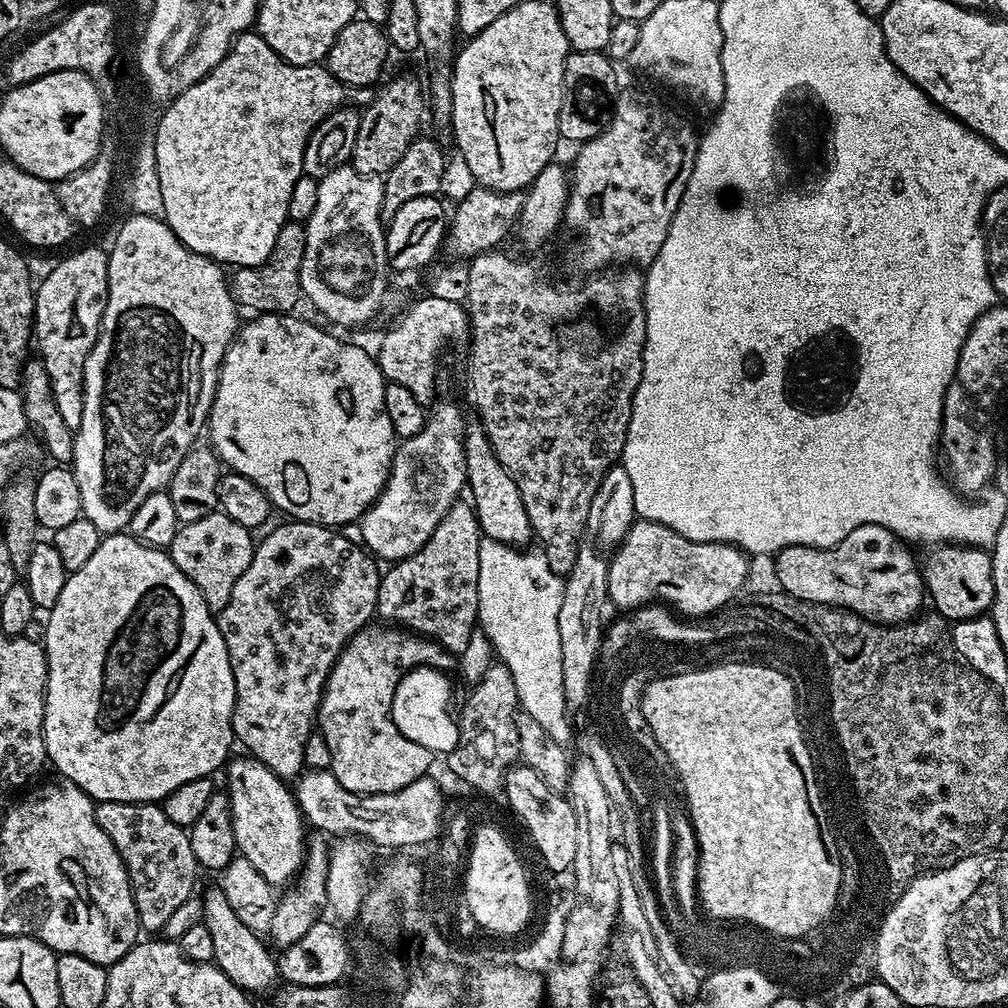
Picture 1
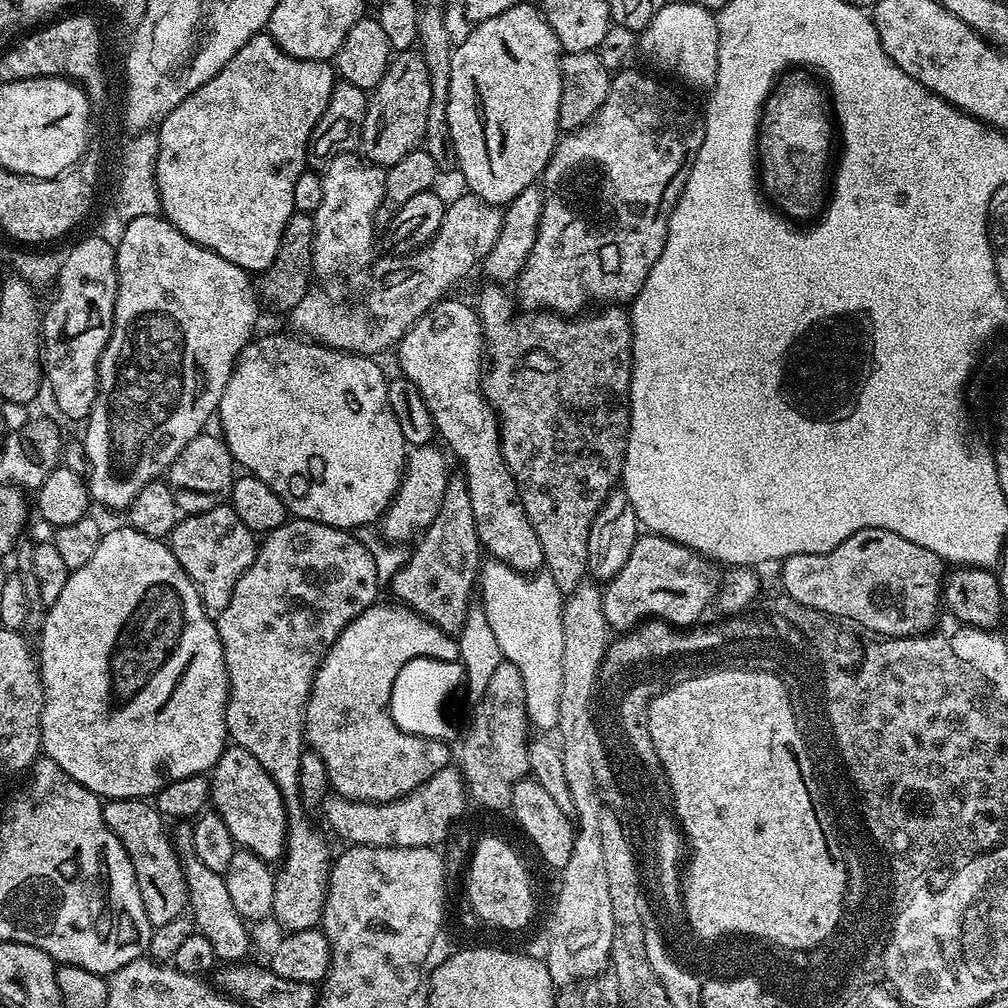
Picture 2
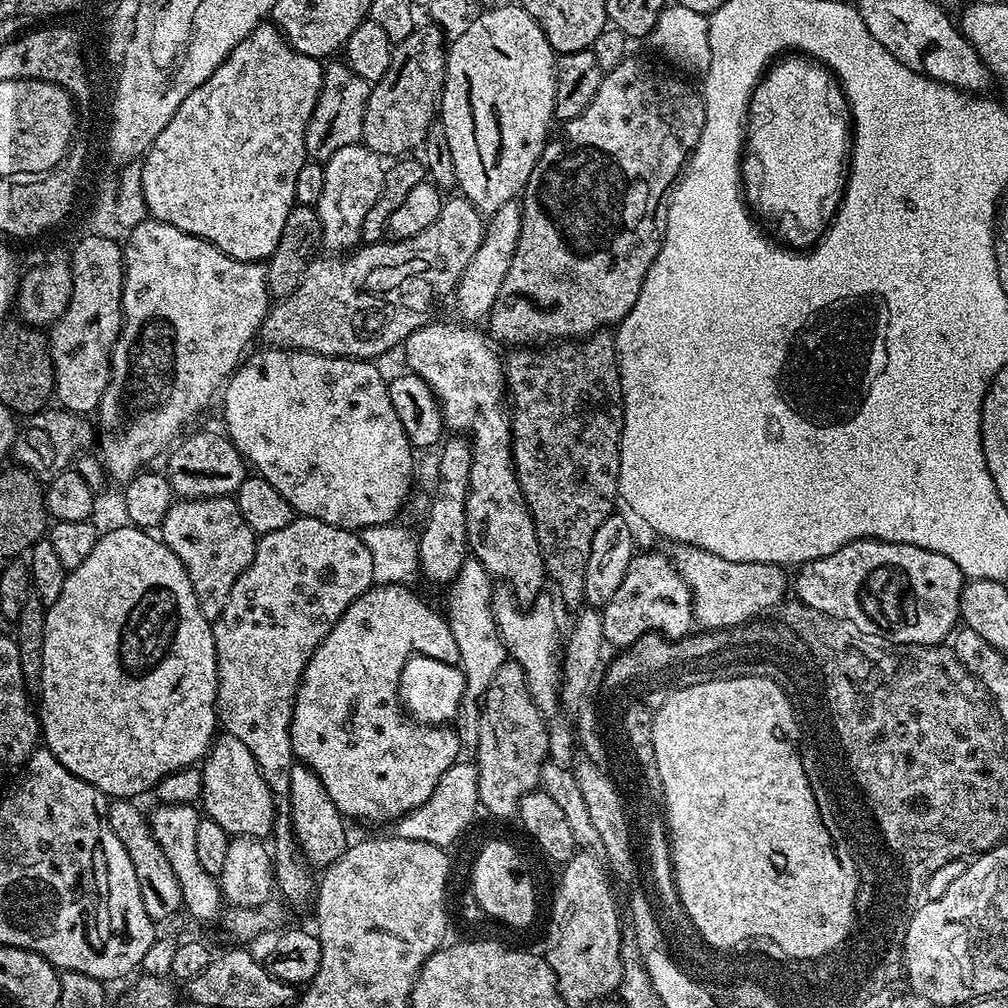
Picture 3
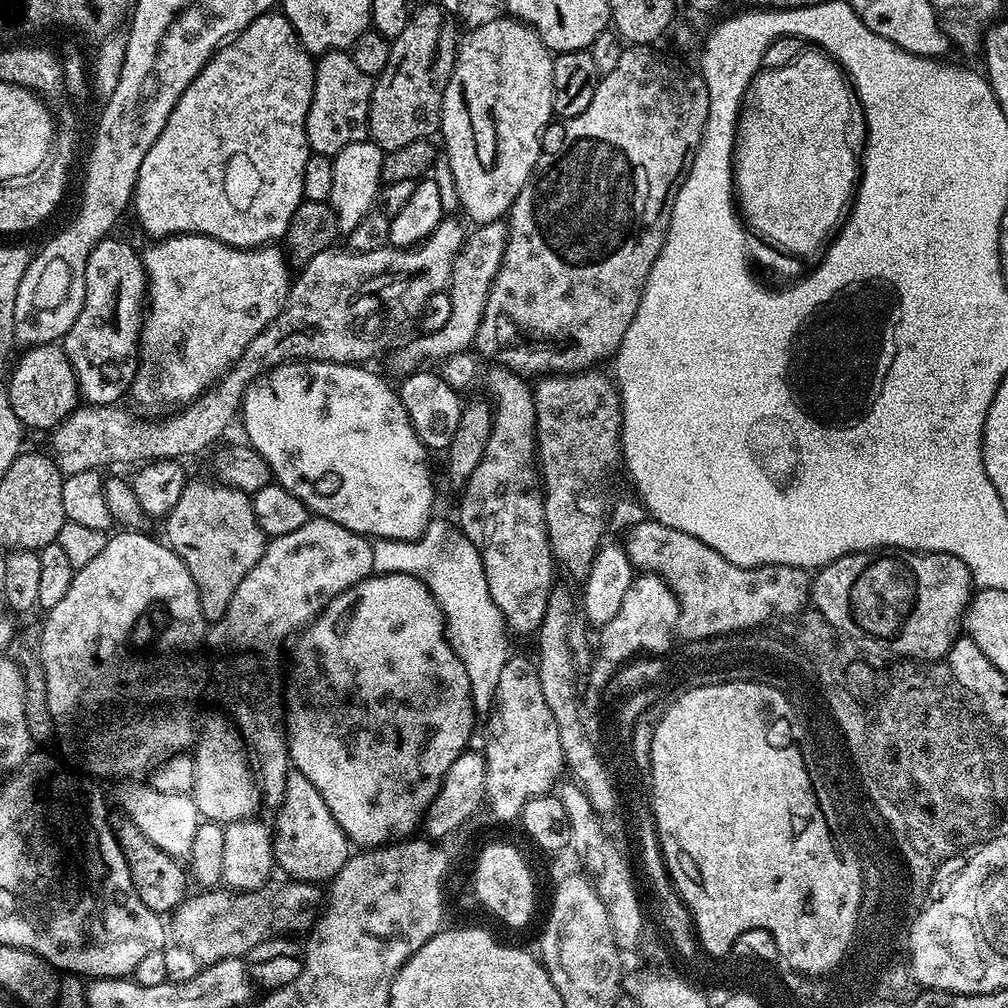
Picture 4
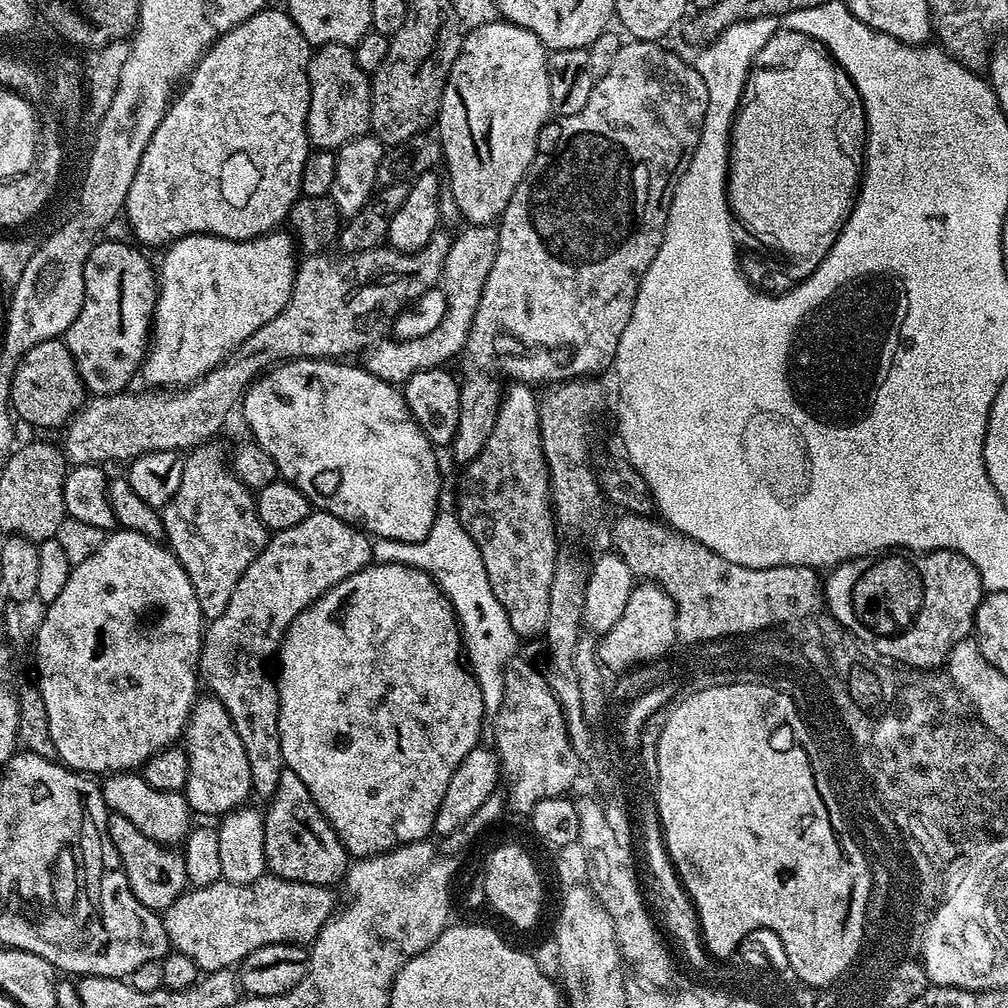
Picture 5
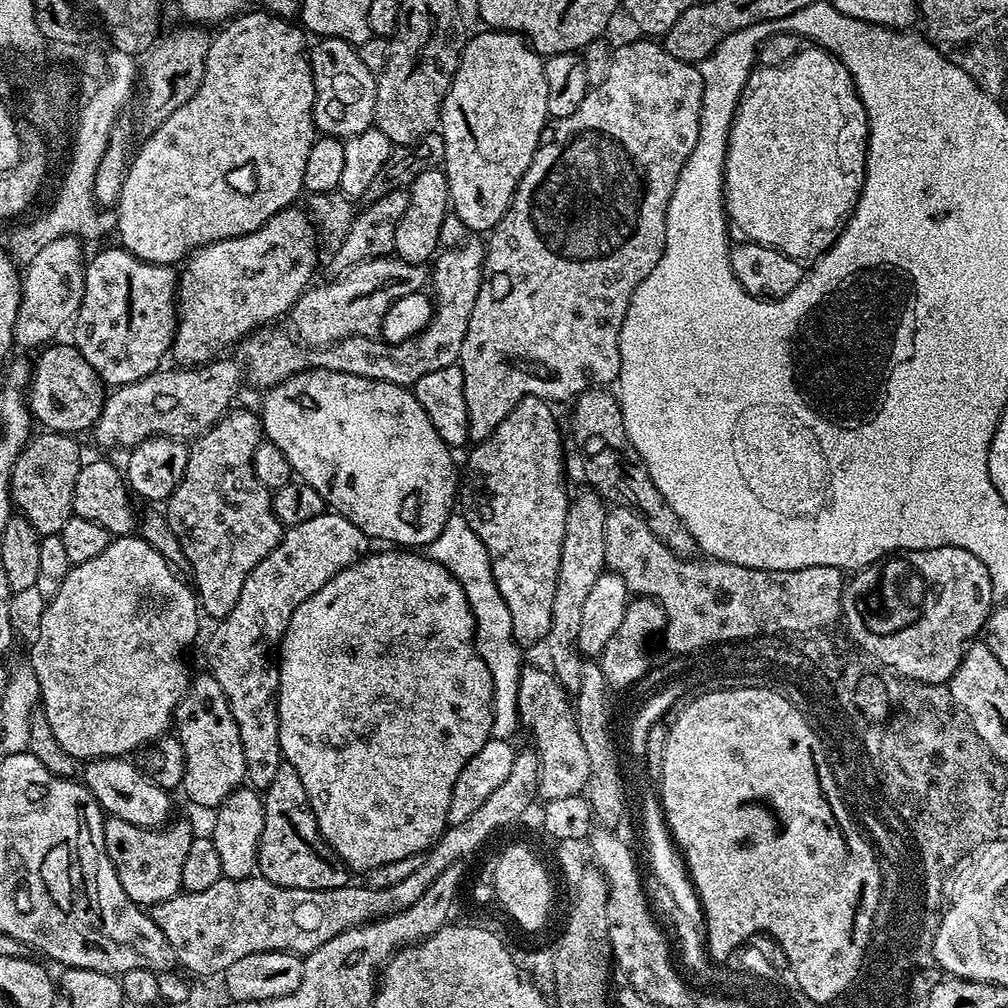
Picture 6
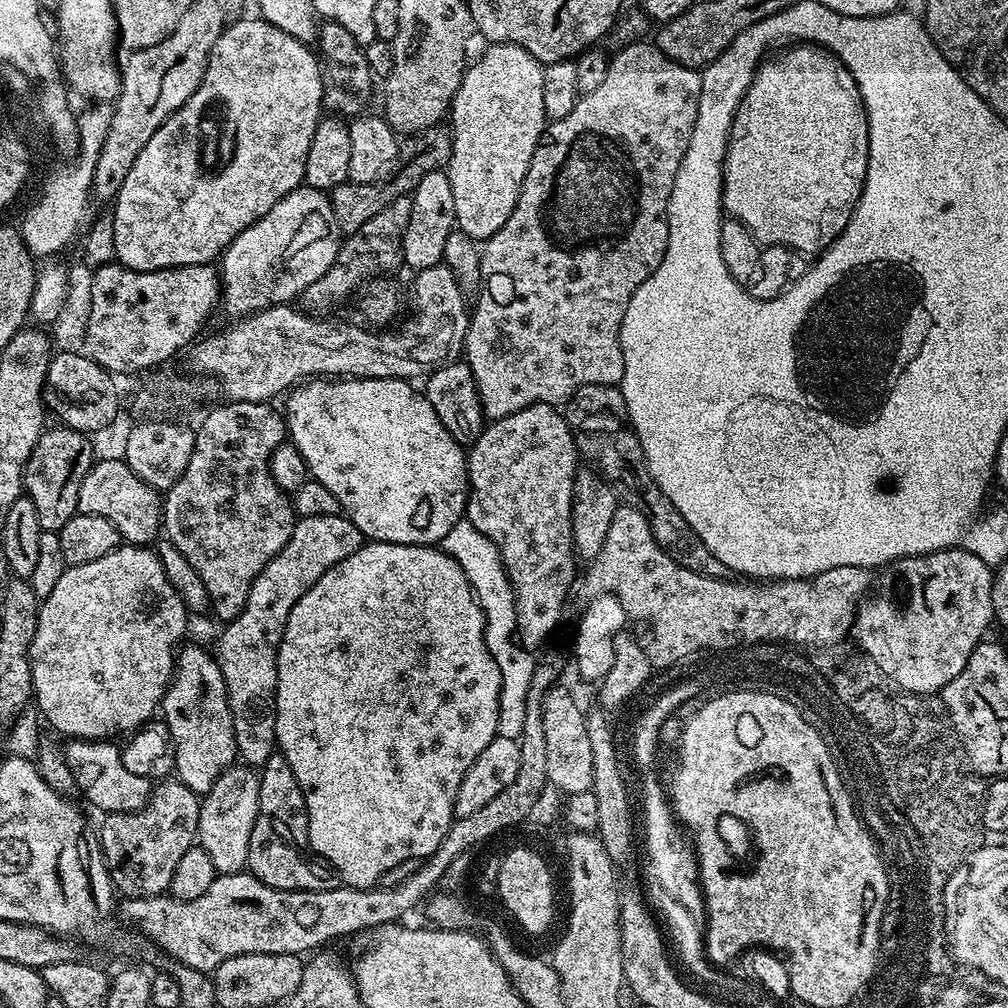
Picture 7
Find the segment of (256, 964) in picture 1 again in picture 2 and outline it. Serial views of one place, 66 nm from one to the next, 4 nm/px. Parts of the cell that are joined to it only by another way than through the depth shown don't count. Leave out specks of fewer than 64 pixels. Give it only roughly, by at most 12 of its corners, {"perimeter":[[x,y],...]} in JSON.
{"perimeter":[[192,826],[174,843],[195,931],[220,962],[240,962],[249,925],[234,910],[221,873],[194,854]]}

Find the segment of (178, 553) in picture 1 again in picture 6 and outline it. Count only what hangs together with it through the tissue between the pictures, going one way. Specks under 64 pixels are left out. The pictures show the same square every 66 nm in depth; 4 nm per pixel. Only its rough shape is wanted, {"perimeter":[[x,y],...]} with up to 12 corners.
{"perimeter":[[225,412],[166,501],[198,607],[226,618],[286,531]]}

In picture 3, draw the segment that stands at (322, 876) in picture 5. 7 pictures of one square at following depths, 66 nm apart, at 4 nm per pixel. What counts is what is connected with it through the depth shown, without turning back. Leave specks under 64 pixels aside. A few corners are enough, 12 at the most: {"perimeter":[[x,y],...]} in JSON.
{"perimeter":[[305,766],[290,770],[292,834],[313,869],[348,847],[345,817]]}

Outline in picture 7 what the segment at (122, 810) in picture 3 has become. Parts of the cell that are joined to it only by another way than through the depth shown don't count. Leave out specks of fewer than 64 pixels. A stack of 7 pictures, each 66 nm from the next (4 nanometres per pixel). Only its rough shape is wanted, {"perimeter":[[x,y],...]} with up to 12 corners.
{"perimeter":[[165,778],[137,812],[100,824],[112,887],[171,889],[197,843],[201,797]]}

